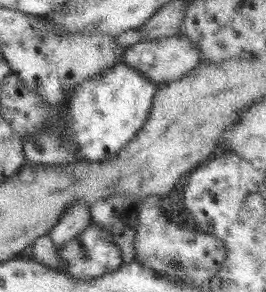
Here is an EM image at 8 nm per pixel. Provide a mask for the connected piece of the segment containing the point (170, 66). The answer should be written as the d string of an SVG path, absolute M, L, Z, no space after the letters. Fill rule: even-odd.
M179 35L152 41L140 40L123 52L123 63L129 64L158 86L163 86L182 78L196 68L199 65L199 50L195 44Z

